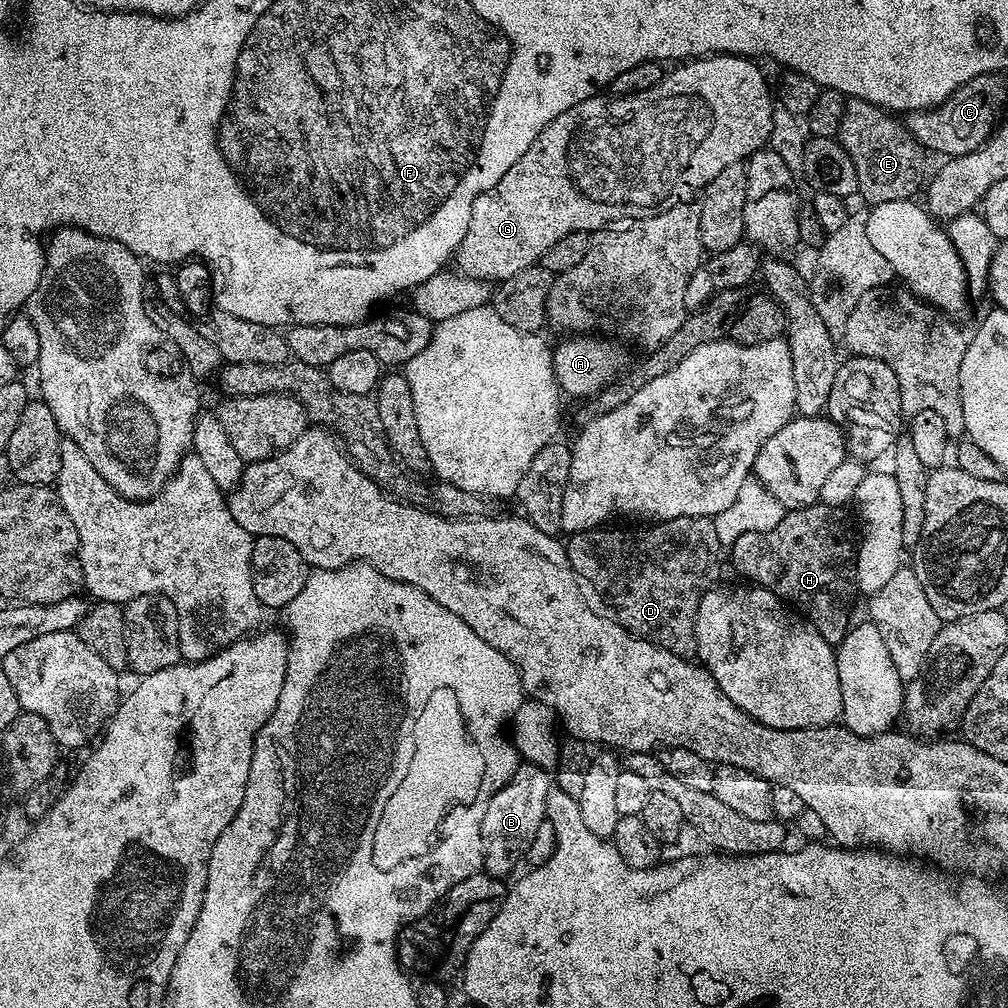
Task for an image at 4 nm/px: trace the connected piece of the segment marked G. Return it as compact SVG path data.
M713 54L703 58L697 58L684 63L665 75L658 86L654 86L645 92L639 92L637 96L614 96L611 94L597 94L578 102L578 106L570 106L566 114L558 114L554 122L538 134L534 146L502 174L502 178L490 190L478 194L478 198L472 207L470 214L470 226L466 230L466 238L456 247L454 264L457 264L459 271L463 275L483 280L485 282L499 282L518 274L518 270L539 265L544 259L546 250L558 242L558 238L566 238L566 234L571 232L593 233L600 228L606 228L608 225L618 222L619 220L633 220L634 218L646 218L659 212L670 210L679 204L687 204L693 199L692 192L699 193L726 166L734 166L741 162L747 161L753 152L759 152L768 144L768 139L772 133L772 109L774 107L774 92L768 89L768 80L764 77L764 72L759 68L755 59L746 56L730 56L727 54Z

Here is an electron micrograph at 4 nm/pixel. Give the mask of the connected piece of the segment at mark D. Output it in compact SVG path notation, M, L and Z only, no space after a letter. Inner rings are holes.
M708 518L665 520L653 528L656 529L652 536L624 537L620 532L601 531L600 540L591 540L588 534L569 535L566 540L568 561L581 581L589 580L608 599L615 619L623 628L670 650L675 656L692 658L696 656L694 626L698 618L698 602L702 602L708 589L717 583L716 575L720 572L722 545L718 542L718 530Z

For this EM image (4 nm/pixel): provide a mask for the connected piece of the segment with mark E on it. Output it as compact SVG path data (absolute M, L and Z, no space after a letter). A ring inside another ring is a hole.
M855 98L845 99L838 141L854 161L859 195L872 200L873 205L913 199L917 195L915 192L925 187L925 149L895 115L877 104Z

